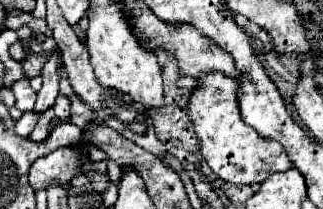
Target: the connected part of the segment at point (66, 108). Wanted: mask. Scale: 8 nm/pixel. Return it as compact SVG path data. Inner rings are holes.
M58 95L56 97L56 103L54 103L54 113L56 117L60 117L62 121L66 121L70 117L70 99L64 97L64 95Z

